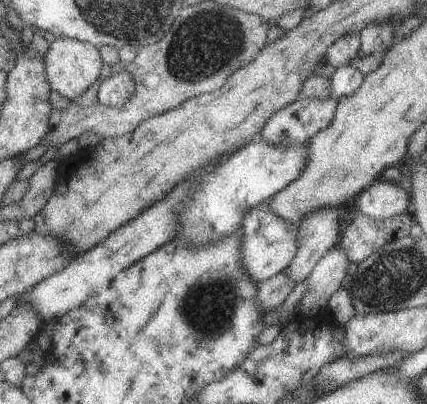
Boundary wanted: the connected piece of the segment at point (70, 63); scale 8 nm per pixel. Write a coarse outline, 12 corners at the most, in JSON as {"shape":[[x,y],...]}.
{"shape":[[57,37],[44,55],[51,89],[73,101],[99,79],[98,46]]}

